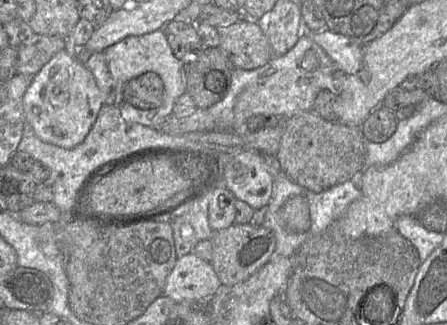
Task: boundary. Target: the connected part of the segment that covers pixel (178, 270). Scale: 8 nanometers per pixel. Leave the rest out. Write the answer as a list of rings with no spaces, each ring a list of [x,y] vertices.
[[[189,253],[177,259],[163,295],[180,302],[208,302],[221,282],[211,262]]]

